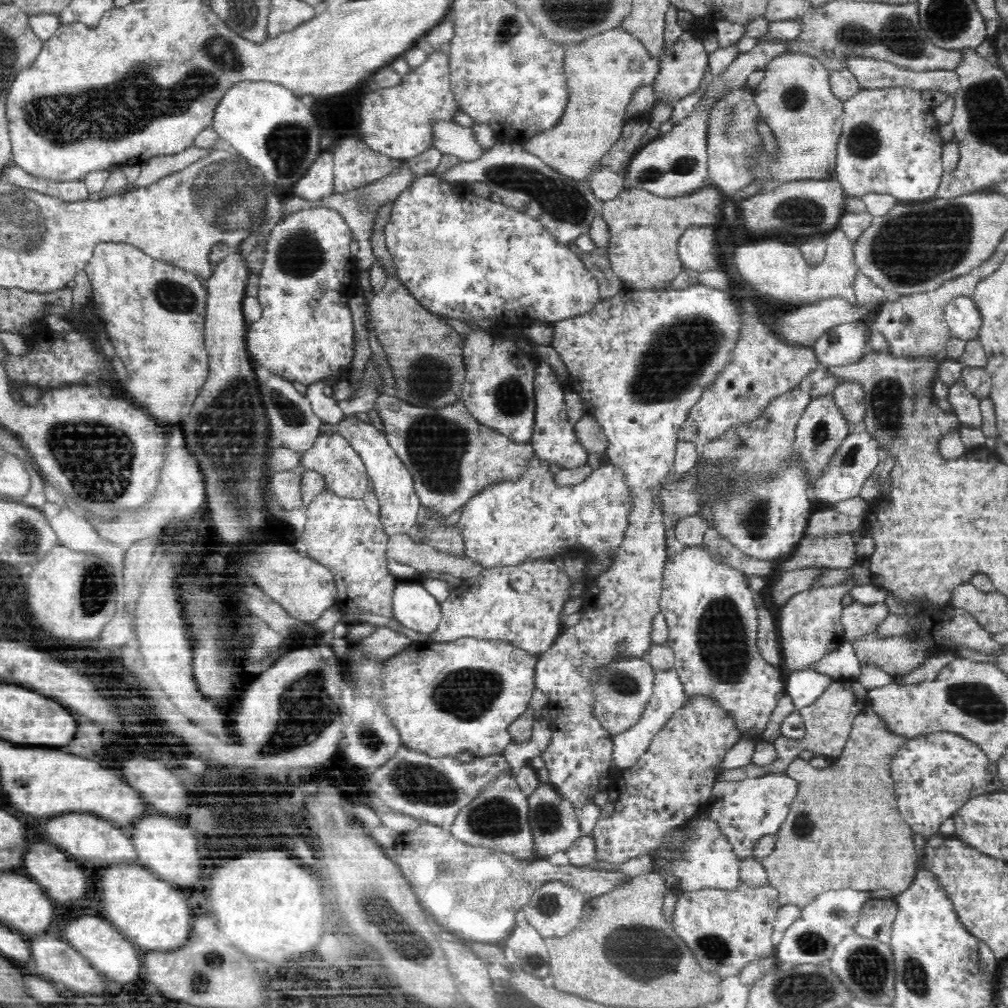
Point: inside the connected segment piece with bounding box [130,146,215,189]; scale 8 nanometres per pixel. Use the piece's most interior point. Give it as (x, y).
(154, 169)

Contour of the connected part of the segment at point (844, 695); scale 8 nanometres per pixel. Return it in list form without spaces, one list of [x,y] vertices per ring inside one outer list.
[[[855,679],[832,681],[825,692],[814,701],[810,706],[804,706],[799,710],[800,716],[805,722],[805,735],[802,739],[788,739],[779,736],[772,743],[777,752],[777,759],[768,766],[758,766],[750,762],[744,768],[734,768],[727,776],[732,782],[744,780],[745,778],[756,778],[756,776],[764,776],[764,774],[784,773],[792,760],[799,758],[800,752],[814,752],[815,754],[823,754],[827,759],[834,760],[840,757],[850,730],[854,722],[854,718],[859,716],[865,709],[869,707],[869,692],[866,686],[857,683]]]

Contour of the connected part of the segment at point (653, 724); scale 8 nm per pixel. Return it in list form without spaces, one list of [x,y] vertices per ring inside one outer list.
[[[674,669],[655,671],[654,675],[654,694],[650,696],[650,701],[645,704],[644,712],[634,726],[631,726],[623,733],[616,734],[613,740],[613,761],[617,768],[627,769],[634,766],[636,761],[642,756],[656,734],[664,728],[664,725],[672,718],[672,715],[681,709],[690,699],[686,697],[684,685],[680,681],[678,673]]]

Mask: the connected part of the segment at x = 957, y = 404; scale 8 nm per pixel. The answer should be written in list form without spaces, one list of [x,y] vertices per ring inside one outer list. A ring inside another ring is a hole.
[[[956,382],[949,387],[947,401],[954,408],[954,415],[962,425],[981,428],[983,417],[980,399],[973,396],[962,382]]]

